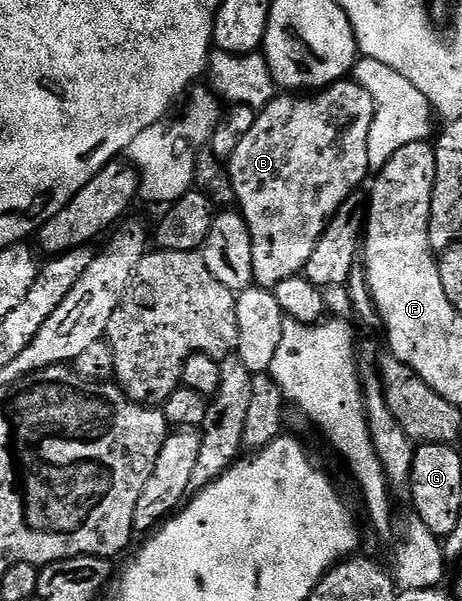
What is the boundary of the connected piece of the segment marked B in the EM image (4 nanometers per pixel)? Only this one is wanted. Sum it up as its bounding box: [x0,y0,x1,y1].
[226,77,376,289]

